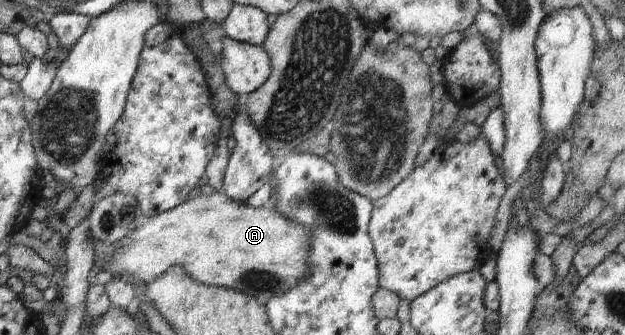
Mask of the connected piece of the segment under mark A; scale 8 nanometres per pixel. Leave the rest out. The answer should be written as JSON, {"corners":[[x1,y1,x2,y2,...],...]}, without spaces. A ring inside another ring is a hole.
{"corners":[[223,192,197,196,165,213,146,217,139,227,135,227,119,243,105,243,98,240,92,240,91,243,98,266,96,270,109,271,117,278,121,275,129,275,135,281,150,284,171,267,179,265,199,285,232,289,255,298,259,305,264,306,271,297,289,291,309,273,309,265,307,265,309,233,305,231,303,225,285,219,271,205,255,209,246,203,231,201]]}

